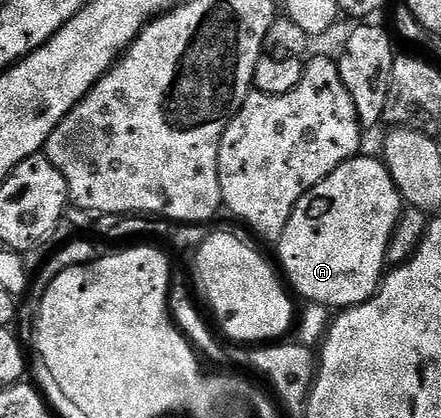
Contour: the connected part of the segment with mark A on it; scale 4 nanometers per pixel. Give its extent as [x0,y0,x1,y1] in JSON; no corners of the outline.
[276,154,403,310]

